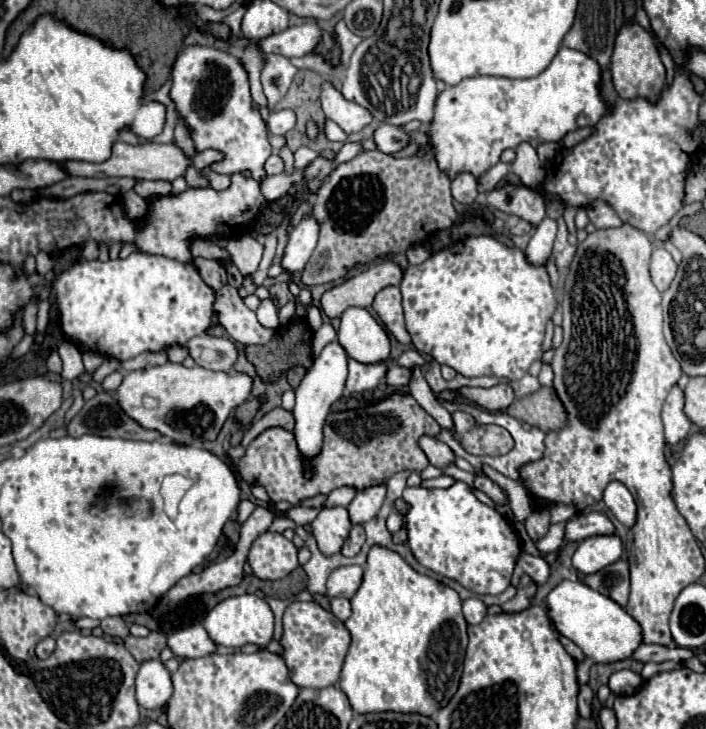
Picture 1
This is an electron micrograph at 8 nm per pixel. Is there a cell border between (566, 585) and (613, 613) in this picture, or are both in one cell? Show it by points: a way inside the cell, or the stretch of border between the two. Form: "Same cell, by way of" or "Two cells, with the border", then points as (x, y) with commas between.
Same cell, by way of (592, 599)

